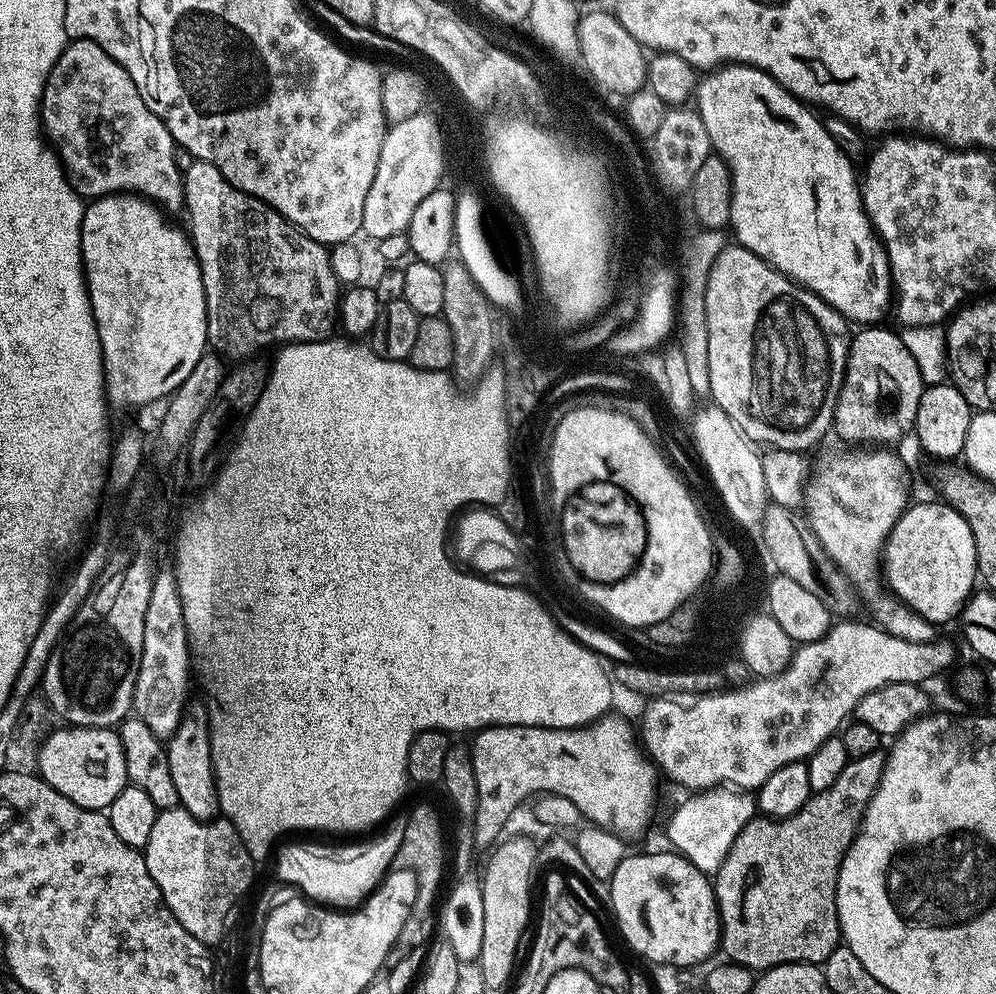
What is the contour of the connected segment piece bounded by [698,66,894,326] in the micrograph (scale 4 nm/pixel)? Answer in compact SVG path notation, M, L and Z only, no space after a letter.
M734 66L713 73L708 81L703 81L702 96L704 98L698 111L702 122L706 126L706 134L710 134L710 142L715 155L726 162L726 166L732 175L732 205L730 206L731 231L736 231L735 243L741 248L758 254L766 263L779 270L779 272L791 278L795 284L807 288L809 292L822 298L836 312L839 312L845 320L856 326L876 326L888 312L888 299L894 296L894 279L888 260L888 251L884 248L884 242L872 225L872 219L864 208L864 194L858 172L852 169L853 161L847 152L830 133L824 129L824 120L815 111L810 110L809 105L798 97L790 95L770 74L761 71L760 68L747 66Z

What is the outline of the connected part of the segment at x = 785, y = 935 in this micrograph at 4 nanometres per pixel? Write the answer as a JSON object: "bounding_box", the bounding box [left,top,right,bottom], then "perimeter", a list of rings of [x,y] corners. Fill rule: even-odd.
{"bounding_box":[714,750,885,970],"perimeter":[[[880,750],[866,754],[866,758],[849,759],[834,786],[830,786],[830,790],[813,792],[802,810],[779,818],[756,814],[742,826],[725,860],[714,873],[716,904],[720,907],[720,943],[724,956],[731,963],[753,970],[767,970],[783,964],[820,966],[835,948],[841,947],[836,909],[838,870],[880,781],[885,759],[885,753]]]}

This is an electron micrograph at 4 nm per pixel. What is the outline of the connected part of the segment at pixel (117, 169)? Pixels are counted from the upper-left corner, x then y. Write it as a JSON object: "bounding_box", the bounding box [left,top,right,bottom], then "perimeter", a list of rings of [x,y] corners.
{"bounding_box":[40,40,184,208],"perimeter":[[[72,40],[54,62],[40,99],[40,122],[80,197],[137,192],[170,208],[183,205],[184,181],[173,158],[170,130],[142,102],[130,74],[98,42]]]}

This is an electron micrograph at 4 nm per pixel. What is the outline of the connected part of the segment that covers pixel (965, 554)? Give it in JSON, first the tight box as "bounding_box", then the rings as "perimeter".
{"bounding_box":[882,503,978,626],"perimeter":[[[913,503],[904,509],[884,545],[882,574],[887,587],[901,602],[914,609],[923,620],[941,626],[963,613],[964,605],[977,587],[978,573],[974,534],[970,534],[966,518],[948,504],[935,503]]]}

